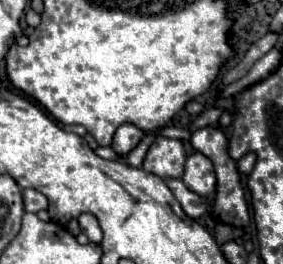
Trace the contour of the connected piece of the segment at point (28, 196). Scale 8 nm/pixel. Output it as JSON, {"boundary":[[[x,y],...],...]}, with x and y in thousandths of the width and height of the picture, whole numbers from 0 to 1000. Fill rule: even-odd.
{"boundary":[[[81,716],[81,754],[88,754],[88,799],[131,807],[145,792],[166,792],[166,746],[124,716]]]}

